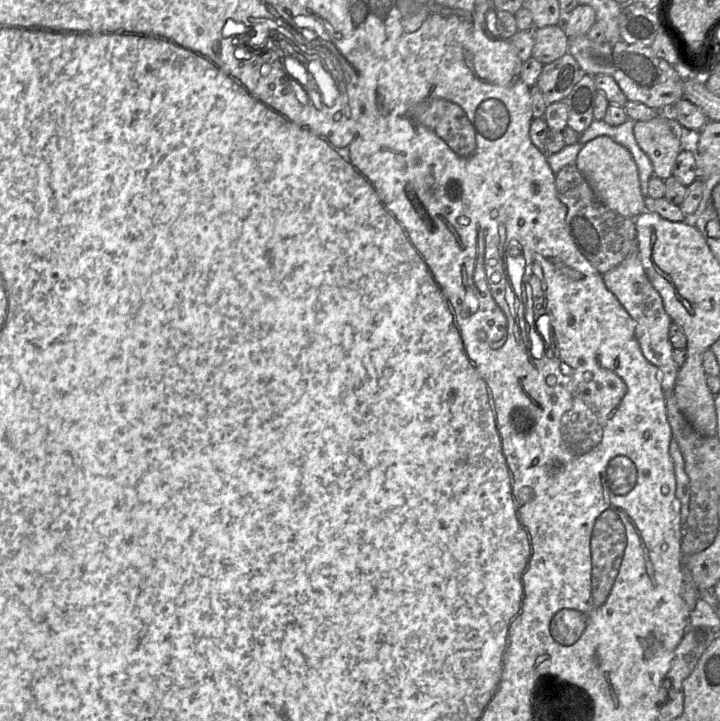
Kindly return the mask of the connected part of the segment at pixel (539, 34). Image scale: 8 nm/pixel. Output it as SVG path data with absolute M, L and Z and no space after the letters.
M562 25L533 28L534 47L532 57L543 65L552 63L568 53L569 37Z

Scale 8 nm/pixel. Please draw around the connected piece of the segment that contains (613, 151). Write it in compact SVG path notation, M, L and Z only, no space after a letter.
M598 136L584 144L575 164L597 198L609 209L629 218L636 218L645 211L645 196L641 191L638 167L629 150L611 137Z

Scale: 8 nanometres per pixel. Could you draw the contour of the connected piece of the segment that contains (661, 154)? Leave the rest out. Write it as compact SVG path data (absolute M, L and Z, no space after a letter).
M669 112L635 123L635 139L651 160L655 176L666 180L673 175L676 158L688 144L686 132Z

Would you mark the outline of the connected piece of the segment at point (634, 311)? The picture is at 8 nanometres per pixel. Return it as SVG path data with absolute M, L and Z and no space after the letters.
M638 237L636 250L632 251L619 265L602 274L605 286L615 295L620 304L635 321L635 338L644 357L659 369L660 382L665 397L674 394L674 385L679 371L673 359L674 347L669 341L669 328L672 320L664 309L664 304L657 290L652 286L643 269L639 251Z

